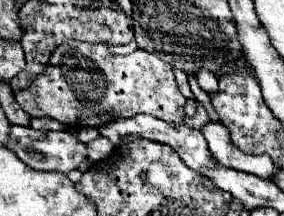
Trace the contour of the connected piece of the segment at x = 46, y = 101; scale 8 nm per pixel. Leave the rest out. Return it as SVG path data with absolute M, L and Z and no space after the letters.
M66 41L66 45L60 45L52 53L48 67L38 77L38 81L34 81L34 85L30 85L30 89L24 89L24 93L16 95L18 105L30 117L52 117L52 119L56 119L64 125L72 125L72 127L102 127L120 117L128 119L138 113L146 113L156 119L162 119L162 121L168 121L174 125L182 125L186 119L186 113L184 113L186 99L182 97L182 93L176 85L172 67L166 65L158 55L146 53L142 49L136 49L134 53L124 55L124 57L116 57L116 55L110 55L108 47L110 45L90 45L90 43L80 43L80 41Z

